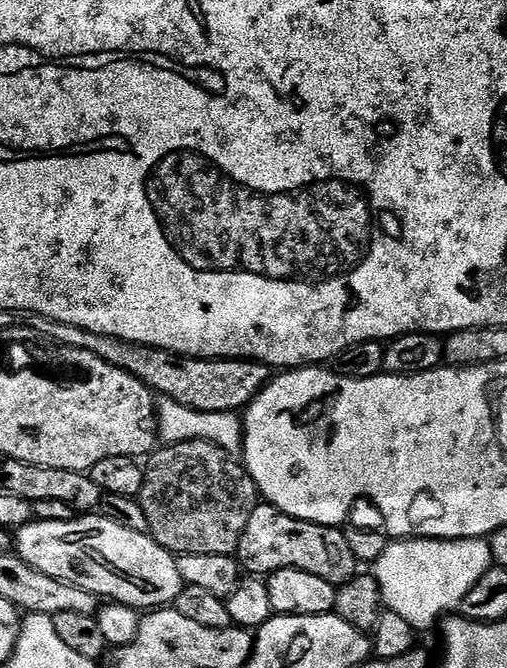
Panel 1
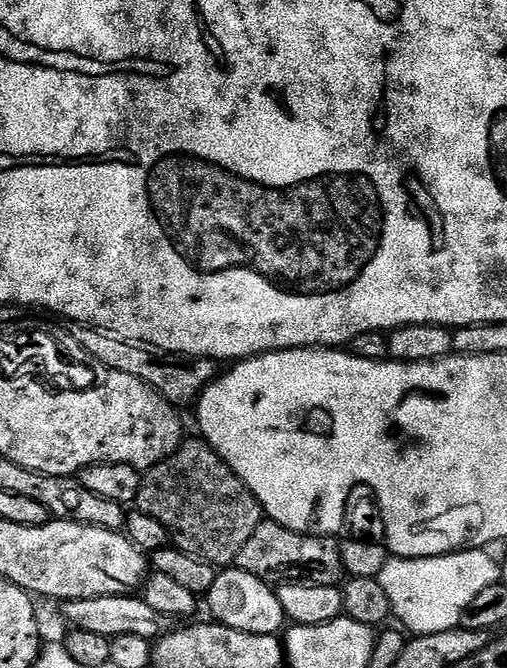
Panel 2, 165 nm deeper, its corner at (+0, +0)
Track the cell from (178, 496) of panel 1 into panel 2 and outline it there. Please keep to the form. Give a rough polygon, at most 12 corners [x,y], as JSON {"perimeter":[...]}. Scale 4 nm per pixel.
{"perimeter":[[207,441],[147,469],[135,505],[225,568],[263,508]]}

